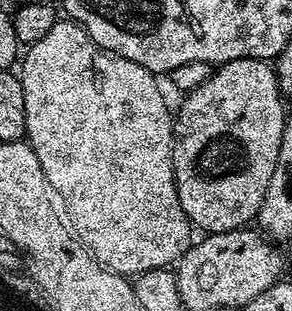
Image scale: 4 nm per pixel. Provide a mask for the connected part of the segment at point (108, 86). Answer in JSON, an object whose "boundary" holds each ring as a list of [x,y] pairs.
{"boundary":[[[70,20],[55,21],[53,28],[49,28],[49,32],[45,32],[45,36],[41,36],[41,40],[37,40],[32,46],[26,47],[21,58],[21,66],[22,62],[23,71],[18,71],[17,77],[25,96],[25,124],[27,125],[25,138],[33,148],[33,152],[49,180],[52,191],[61,199],[62,205],[65,207],[66,217],[69,219],[69,225],[79,241],[90,250],[91,255],[102,266],[106,266],[115,274],[134,276],[141,272],[149,272],[153,268],[174,267],[188,246],[192,245],[193,227],[190,220],[185,216],[185,212],[181,208],[181,200],[177,196],[175,169],[171,159],[173,114],[172,111],[167,111],[167,102],[163,99],[162,88],[159,87],[160,79],[151,71],[141,68],[141,64],[133,64],[133,60],[125,60],[121,56],[102,50],[83,31],[78,22]]]}

